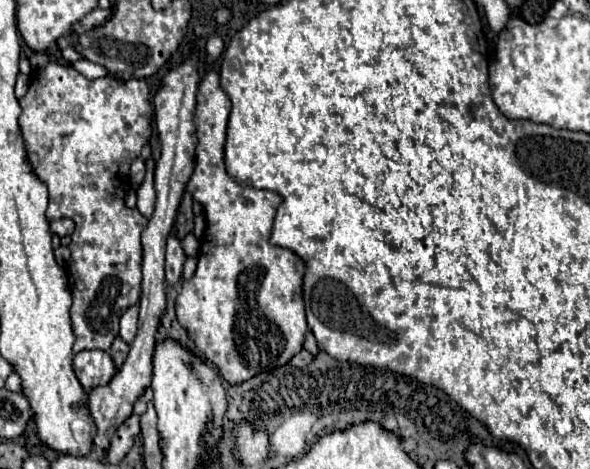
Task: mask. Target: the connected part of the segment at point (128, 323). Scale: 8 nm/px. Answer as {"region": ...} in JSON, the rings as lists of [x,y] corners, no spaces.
{"region":[[[129,306],[123,316],[121,316],[121,330],[119,330],[119,336],[131,344],[135,334],[137,334],[137,316],[139,316],[139,306]]]}

